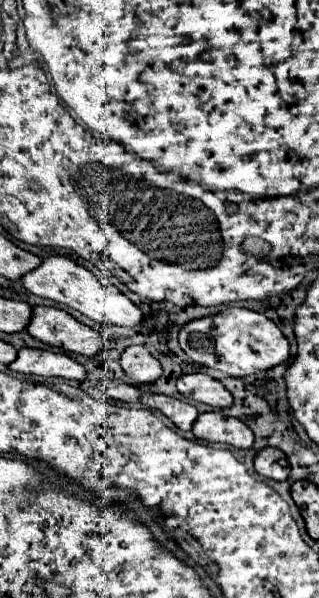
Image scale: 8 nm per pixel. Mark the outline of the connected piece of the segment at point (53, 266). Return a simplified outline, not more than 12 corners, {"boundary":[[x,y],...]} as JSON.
{"boundary":[[50,256],[24,274],[28,292],[102,324],[136,326],[142,310],[90,270]]}

